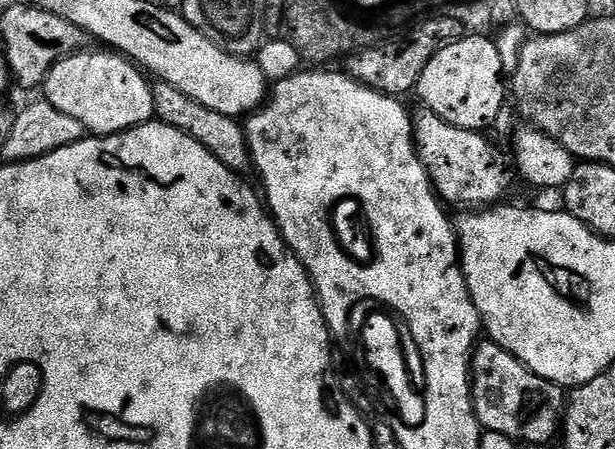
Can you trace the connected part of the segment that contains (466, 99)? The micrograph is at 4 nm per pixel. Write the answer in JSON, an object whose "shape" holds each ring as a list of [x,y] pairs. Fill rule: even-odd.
{"shape":[[[467,34],[461,40],[452,42],[444,46],[424,66],[424,70],[418,75],[418,86],[416,96],[423,100],[425,107],[434,112],[444,122],[448,122],[457,128],[463,128],[469,132],[482,132],[489,124],[494,124],[498,120],[498,115],[502,112],[502,103],[508,100],[508,84],[502,81],[502,56],[498,53],[498,48],[486,36],[473,36]]]}

